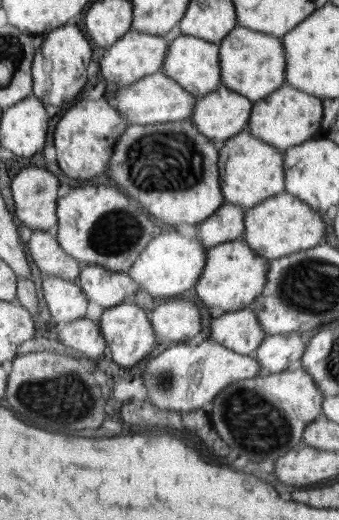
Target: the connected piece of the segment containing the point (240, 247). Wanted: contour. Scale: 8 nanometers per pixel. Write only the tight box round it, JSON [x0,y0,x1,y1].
[197,238,270,313]

